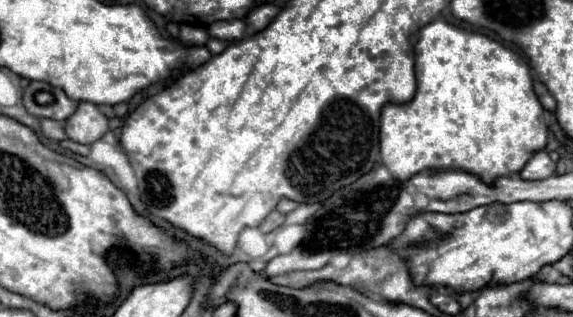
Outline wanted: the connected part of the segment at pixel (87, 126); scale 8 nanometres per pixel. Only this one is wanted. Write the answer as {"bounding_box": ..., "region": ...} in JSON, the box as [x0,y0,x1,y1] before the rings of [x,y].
{"bounding_box":[66,101,108,145],"region":[[[80,101],[76,113],[72,113],[66,119],[66,135],[72,141],[92,145],[108,131],[108,119],[106,115],[88,101]]]}

